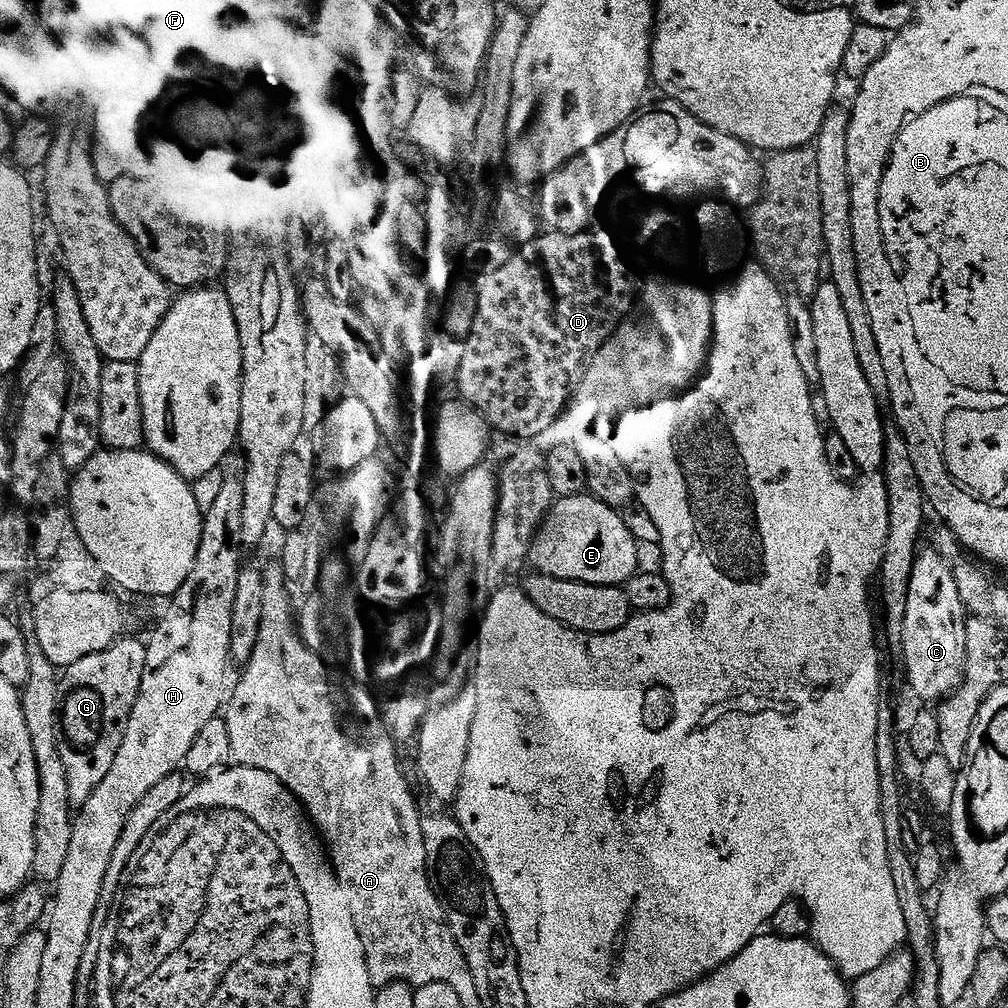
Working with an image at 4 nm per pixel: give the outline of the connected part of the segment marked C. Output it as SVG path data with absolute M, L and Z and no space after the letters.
M926 548L916 553L914 570L910 578L910 594L906 604L906 622L902 628L902 642L899 647L904 651L904 668L908 671L908 684L912 687L913 694L920 700L943 702L964 680L966 626L970 616L962 602L962 594L958 594L958 582L952 572L950 560L940 552Z

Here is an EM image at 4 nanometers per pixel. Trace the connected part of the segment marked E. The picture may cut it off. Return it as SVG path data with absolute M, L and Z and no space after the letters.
M587 494L582 496L562 496L553 503L548 517L540 523L536 537L532 543L530 564L539 575L553 576L566 582L586 582L598 586L615 584L622 586L626 581L641 571L641 545L637 544L634 534L626 526L623 515L617 509L606 506L606 502L598 502L598 498Z

